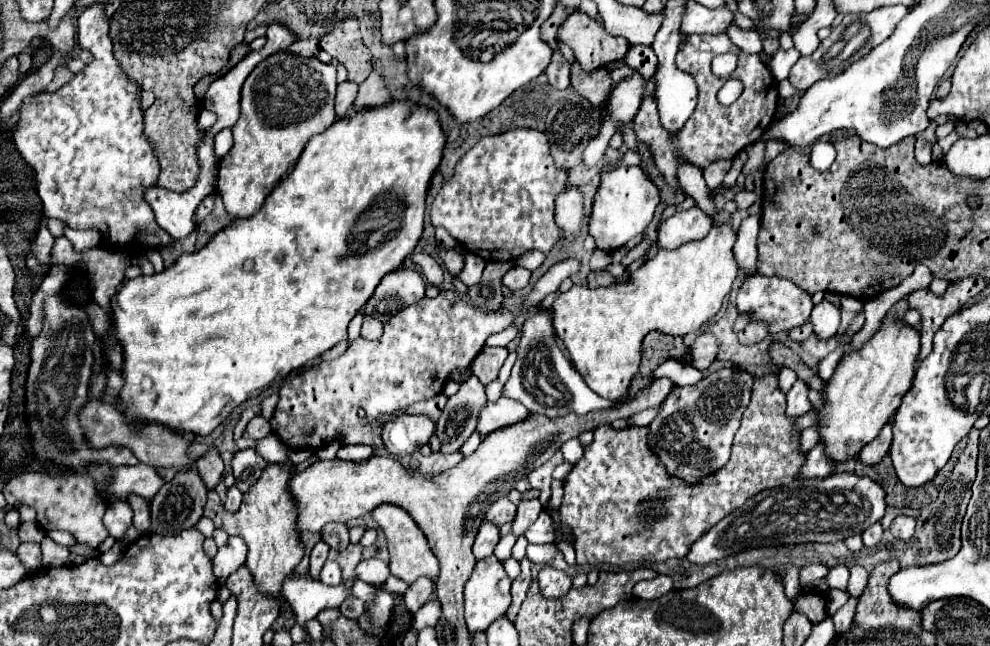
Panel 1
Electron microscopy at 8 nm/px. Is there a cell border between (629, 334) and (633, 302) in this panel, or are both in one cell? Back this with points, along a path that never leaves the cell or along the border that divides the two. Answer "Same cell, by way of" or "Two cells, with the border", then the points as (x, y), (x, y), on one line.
Same cell, by way of (632, 318)

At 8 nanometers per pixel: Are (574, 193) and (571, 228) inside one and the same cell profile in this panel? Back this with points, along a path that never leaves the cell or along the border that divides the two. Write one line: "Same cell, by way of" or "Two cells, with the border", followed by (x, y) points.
Same cell, by way of (569, 211)

